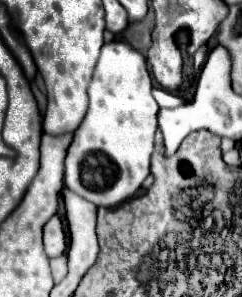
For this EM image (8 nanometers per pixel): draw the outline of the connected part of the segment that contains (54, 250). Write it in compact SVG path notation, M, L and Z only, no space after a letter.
M53 216L43 228L43 244L49 258L57 258L67 250L67 238L63 230L63 222L59 216Z

